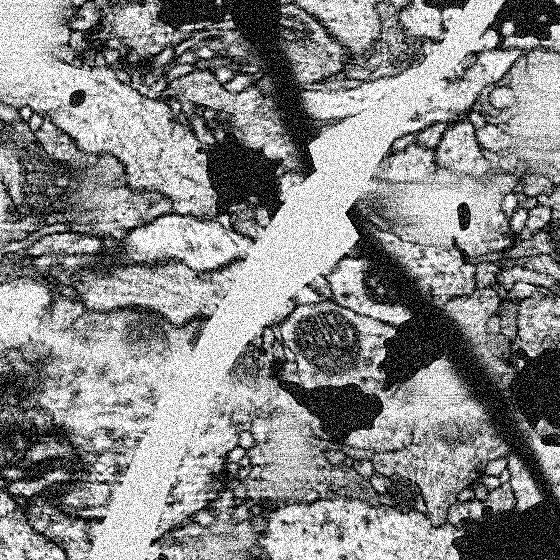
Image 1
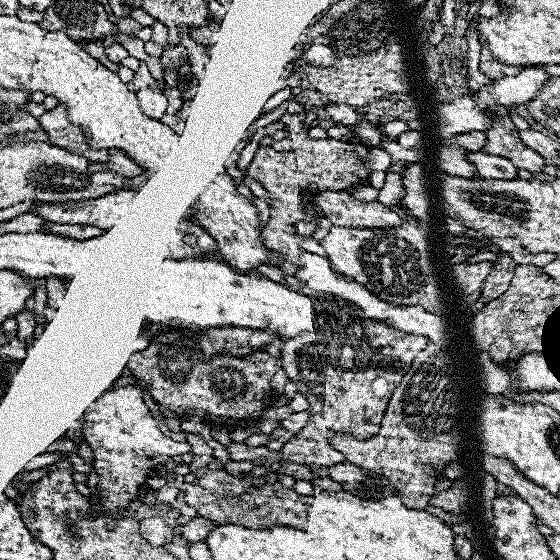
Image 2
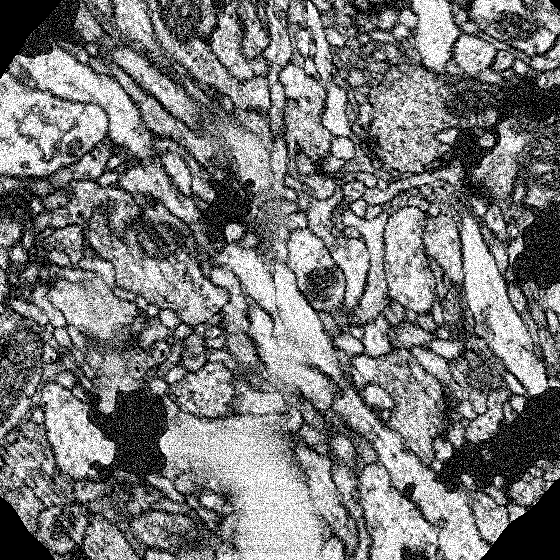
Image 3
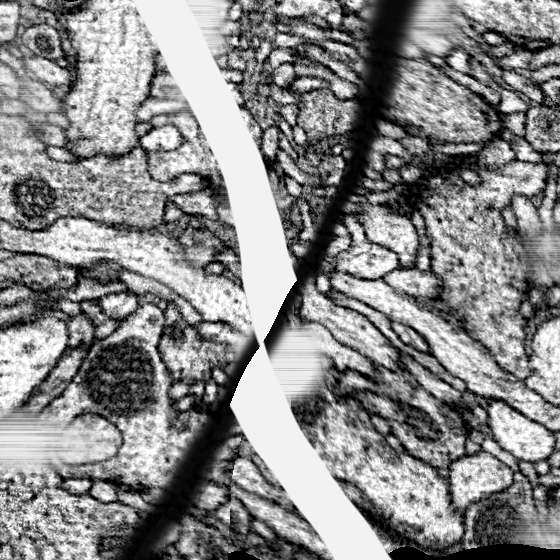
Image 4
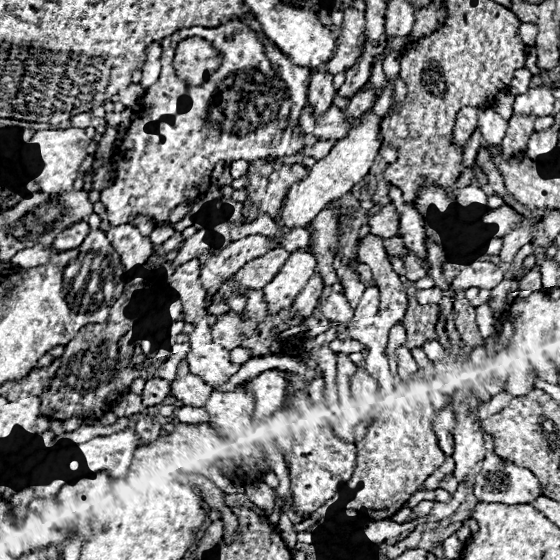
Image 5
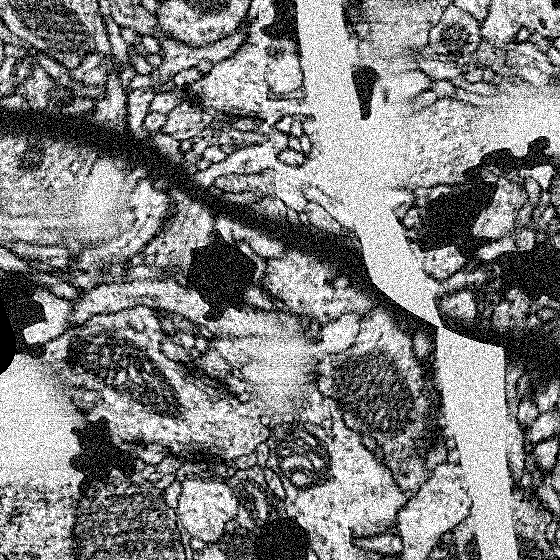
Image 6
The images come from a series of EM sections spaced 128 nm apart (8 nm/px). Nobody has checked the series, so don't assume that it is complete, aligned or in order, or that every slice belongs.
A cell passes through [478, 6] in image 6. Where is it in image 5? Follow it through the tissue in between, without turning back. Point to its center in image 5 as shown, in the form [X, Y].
[559, 514]

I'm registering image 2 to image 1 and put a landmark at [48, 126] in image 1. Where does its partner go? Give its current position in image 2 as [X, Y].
[52, 119]

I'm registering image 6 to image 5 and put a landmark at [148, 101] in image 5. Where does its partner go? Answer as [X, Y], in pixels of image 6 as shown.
[130, 439]

